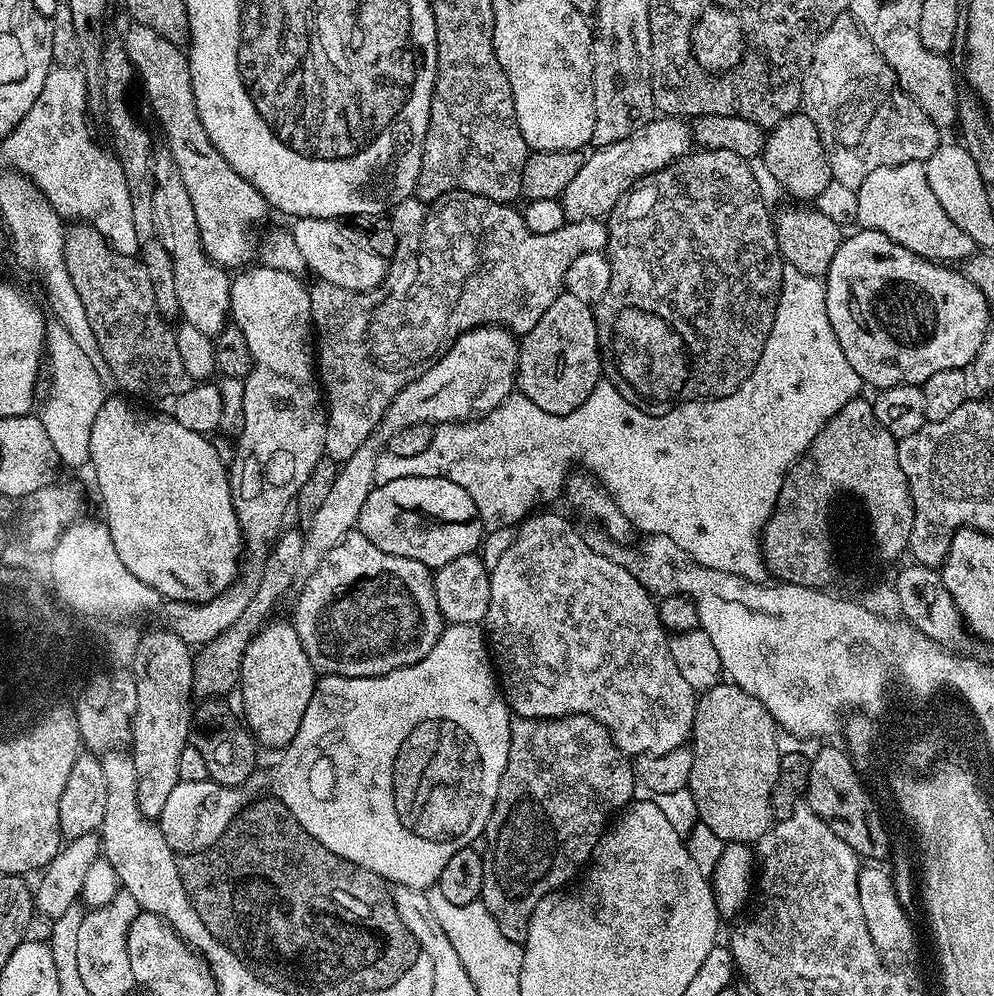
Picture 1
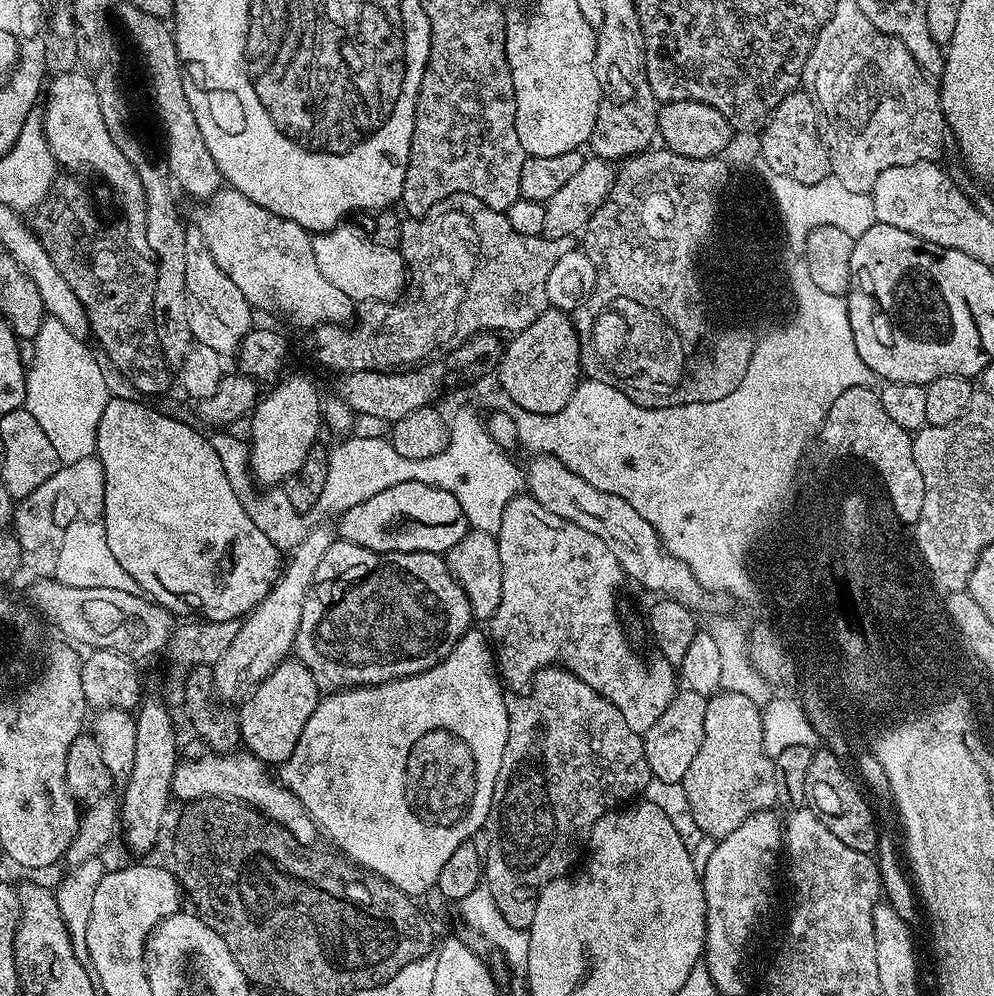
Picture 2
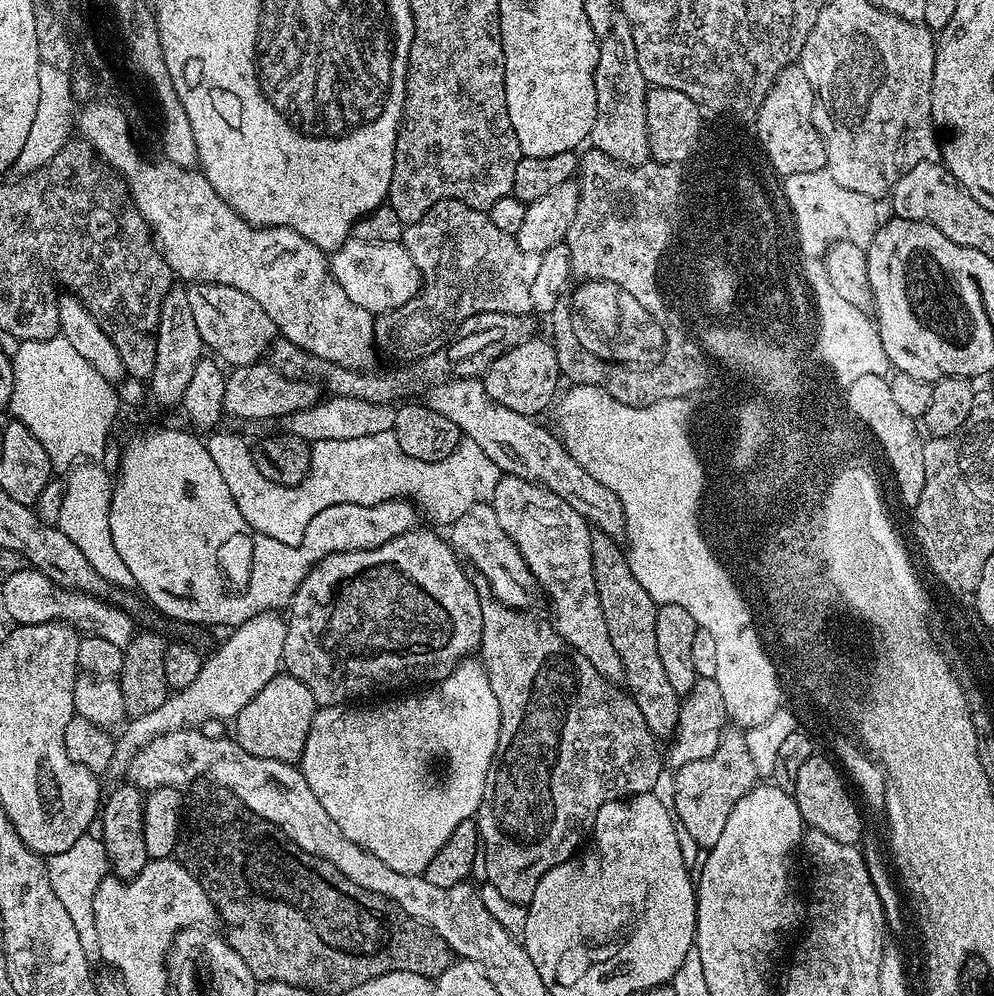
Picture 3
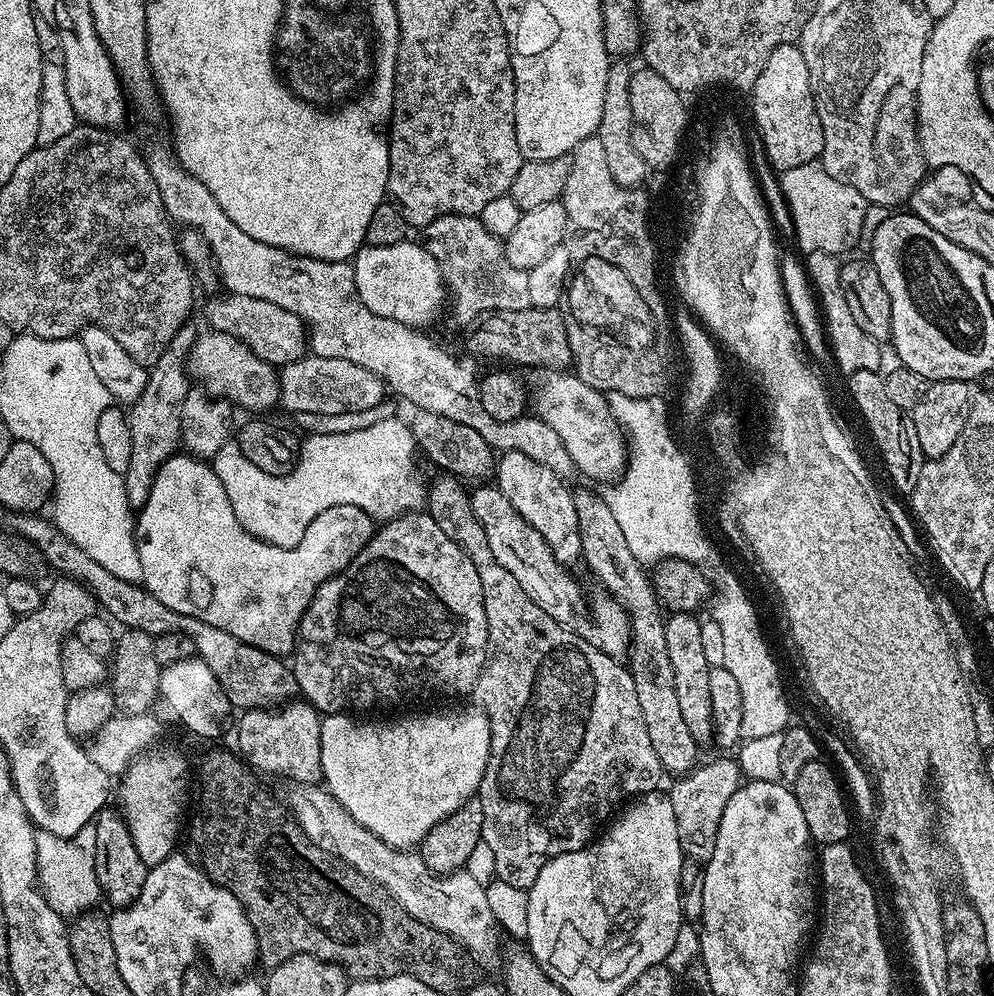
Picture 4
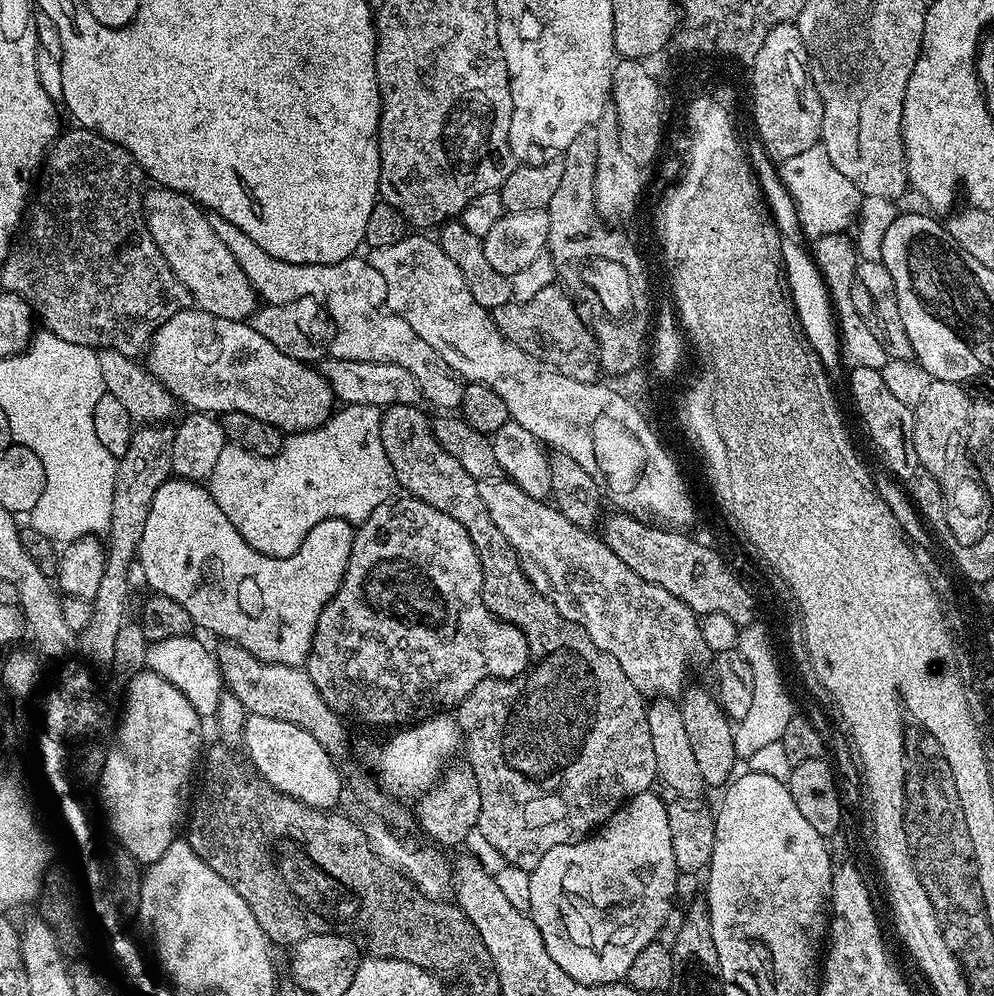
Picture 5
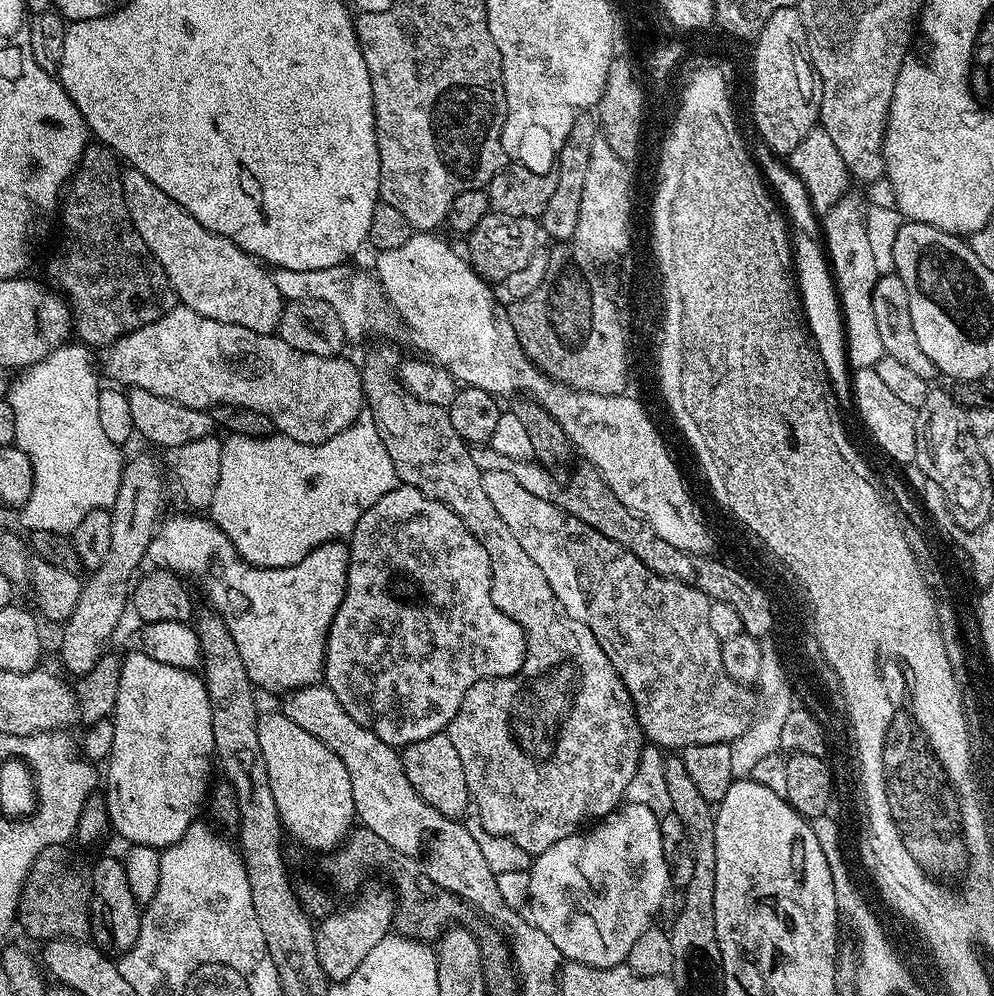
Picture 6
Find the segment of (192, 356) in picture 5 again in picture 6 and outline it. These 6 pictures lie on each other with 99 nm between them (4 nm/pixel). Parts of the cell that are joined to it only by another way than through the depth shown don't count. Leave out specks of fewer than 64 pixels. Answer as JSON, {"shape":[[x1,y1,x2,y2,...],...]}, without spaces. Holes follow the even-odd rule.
{"shape":[[183,306,174,307,162,318,158,318,154,322,150,322,130,334,118,338,113,344,108,345,103,356,105,372,103,372,103,375,105,377,108,375,110,379,124,384,123,386,150,390,150,394,158,394,158,398,170,398,170,402,178,402,182,406,190,406,191,408,211,410,219,404,237,404,243,408,258,410,258,414,266,414,266,418,270,418,273,429,279,435,289,436,294,438,294,442,302,442,303,444,324,444,330,438,334,438,334,434,342,434,342,430,349,428,358,418,358,414,365,411,366,408,360,368,357,365,352,365,350,361,344,360,343,355,319,356,318,354,306,354,302,350,294,350,294,346,290,346,280,339,279,335,258,334,254,330,246,330,246,326,230,326,230,322,214,322,214,318,206,318,202,314]]}

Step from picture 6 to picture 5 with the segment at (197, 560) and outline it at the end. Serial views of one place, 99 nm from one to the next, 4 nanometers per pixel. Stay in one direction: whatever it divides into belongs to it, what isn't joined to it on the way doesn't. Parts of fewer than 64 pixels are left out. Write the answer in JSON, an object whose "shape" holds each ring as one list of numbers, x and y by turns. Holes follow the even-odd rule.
{"shape":[[169,478,160,487,158,494,154,494,154,502,150,506,150,515,146,517,146,530,142,530,138,563,146,574,147,587,152,588,151,591,155,595,174,598,174,602,185,607,186,614,190,614,193,625,197,629,205,628,206,631,213,632,216,636,224,636,220,638,223,638,229,644,242,646,242,650,250,650,250,654,254,654,254,658,258,658,262,662,274,662,275,664,285,664,298,668,308,663,308,655,312,649,312,639,314,638,314,630,318,626,318,618,330,602,330,598,334,598,334,594,346,574,346,566,350,562,350,550,355,537,356,528,349,520,330,518,318,522,318,526,314,526,314,530,310,530,310,534,306,534,302,546,294,554,290,554,286,558,267,556,258,550,254,550,254,546,250,546,246,542,246,538,242,538,242,534,238,534,238,530,234,530,234,526,230,526,226,514,222,514,222,510,218,510,218,502,214,502,214,498,208,493,208,489,203,483,195,480]]}

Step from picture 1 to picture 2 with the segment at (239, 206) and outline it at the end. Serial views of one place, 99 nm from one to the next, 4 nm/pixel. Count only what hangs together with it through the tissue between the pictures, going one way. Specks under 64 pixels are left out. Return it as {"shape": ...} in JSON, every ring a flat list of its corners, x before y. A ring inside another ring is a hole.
{"shape":[[130,2,119,5,118,20,119,23,120,20,124,23,124,28,132,35,137,50,144,55,145,62,149,64,148,76,152,79,152,96,156,99,156,112,164,123,164,140,168,143,166,171,169,177,179,191,181,188,182,191,189,192,196,202,211,200,222,187,222,177,214,158,210,158,210,150,206,150,202,130,198,130,194,110,190,110,190,98,186,98,184,70,176,49,173,29,169,25,167,28,164,25,167,23,161,17,145,14]]}

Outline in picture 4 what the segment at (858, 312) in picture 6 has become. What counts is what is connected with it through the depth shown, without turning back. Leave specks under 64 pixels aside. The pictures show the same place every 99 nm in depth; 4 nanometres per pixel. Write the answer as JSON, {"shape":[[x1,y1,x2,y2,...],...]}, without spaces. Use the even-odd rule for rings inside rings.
{"shape":[[810,252,806,256,806,267,819,303,822,305,822,316,826,321,831,351,840,355,845,373,851,374,863,368,871,372,877,371,881,367,879,365,881,345,870,339,862,330,862,326,858,326,858,322,854,322,854,314,850,314,850,306,846,306,846,298,842,294,840,281,841,261,830,253]]}

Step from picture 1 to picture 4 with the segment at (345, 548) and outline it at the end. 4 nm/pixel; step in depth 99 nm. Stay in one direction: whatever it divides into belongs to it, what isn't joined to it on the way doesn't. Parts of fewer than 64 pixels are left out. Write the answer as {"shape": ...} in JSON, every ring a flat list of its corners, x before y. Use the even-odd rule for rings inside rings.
{"shape":[[413,510,403,512,400,516,395,516,392,520,381,523,370,538,368,545,356,555,354,562,350,562,350,566,346,566,346,570,342,570,338,575,332,576,326,582,322,582,322,586,314,594,314,598,310,602,310,606,300,623,300,631,296,637,296,646,290,656,290,667,296,679,299,695,307,703,311,704,317,712,321,714,368,714,371,708,396,708,399,704,412,704,415,700,428,700,431,696,460,696,463,692,465,694,471,693,472,687,478,682,480,671,484,669,484,664,488,661,489,651,486,606,482,602,482,582,478,582,478,570,474,570,474,562,470,562,470,558,466,558,462,546,458,546,458,542,454,542,454,538,450,538,450,534,444,533,442,526,438,526,438,522,434,522,434,518,428,515,427,511]]}

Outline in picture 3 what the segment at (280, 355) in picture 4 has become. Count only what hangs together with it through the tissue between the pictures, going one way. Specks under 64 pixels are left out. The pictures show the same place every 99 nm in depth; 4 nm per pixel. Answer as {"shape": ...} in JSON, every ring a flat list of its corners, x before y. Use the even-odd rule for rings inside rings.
{"shape":[[203,282,193,283,188,288,188,297,194,323,198,325,198,334,209,353,217,352,212,354,219,357,225,365,238,368,247,364,259,364,265,359,272,341,277,339,278,331,270,314,266,314,266,310,262,310,254,298,242,294,242,290,234,290,234,286]]}

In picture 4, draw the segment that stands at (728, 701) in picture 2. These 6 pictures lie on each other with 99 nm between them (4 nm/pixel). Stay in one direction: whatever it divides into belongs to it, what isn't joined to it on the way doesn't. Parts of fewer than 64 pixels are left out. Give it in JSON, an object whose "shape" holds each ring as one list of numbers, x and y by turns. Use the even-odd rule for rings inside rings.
{"shape":[[735,759,712,760,709,764,697,763,691,772,684,773,675,781,676,785,667,793,670,806,674,806,674,822,678,822,678,842,689,861,707,862,714,854,718,842,718,826,722,822,722,810,726,802,742,783,742,775]]}

